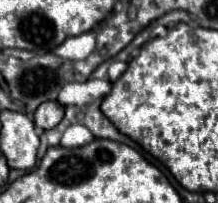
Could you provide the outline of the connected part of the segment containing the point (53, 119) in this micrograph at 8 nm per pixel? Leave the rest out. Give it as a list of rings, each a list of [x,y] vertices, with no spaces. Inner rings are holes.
[[[45,101],[35,111],[35,125],[39,129],[53,129],[63,119],[63,105],[57,101]]]

